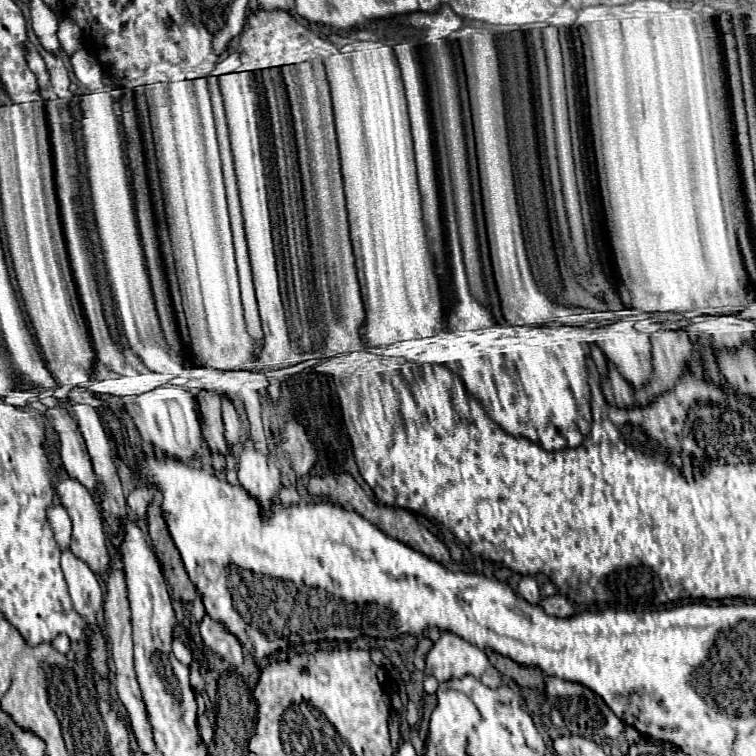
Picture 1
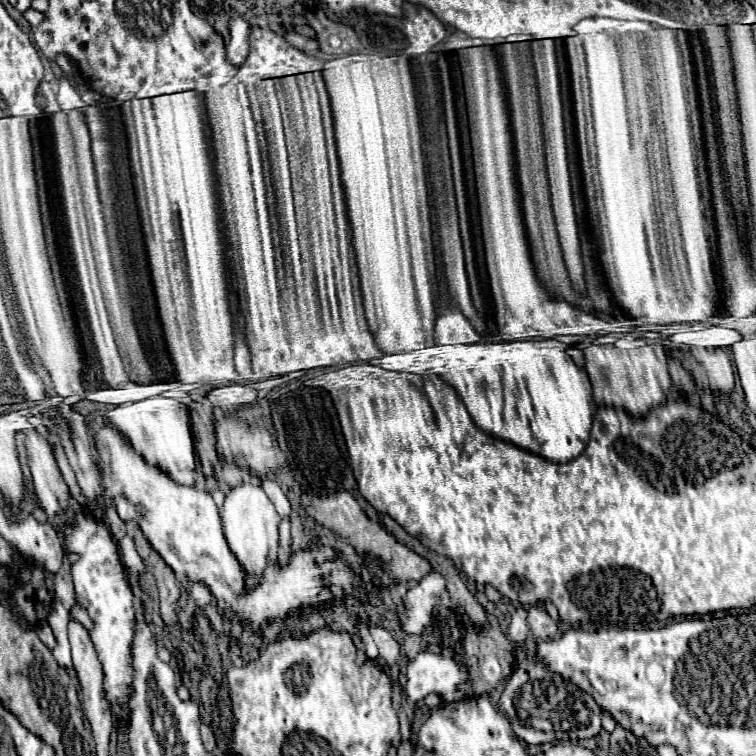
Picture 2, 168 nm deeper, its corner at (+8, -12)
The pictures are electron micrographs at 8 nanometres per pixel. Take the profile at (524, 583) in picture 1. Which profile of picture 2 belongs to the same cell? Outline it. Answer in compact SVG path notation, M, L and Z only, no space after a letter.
M518 606L508 626L508 640L514 644L514 670L512 676L508 676L500 696L500 710L508 718L514 734L526 744L544 744L564 738L584 740L596 736L602 728L600 706L588 692L576 684L572 686L568 680L564 682L564 678L550 672L544 662L540 662L536 656L530 656L526 648L528 632L530 628L526 624L526 608Z

